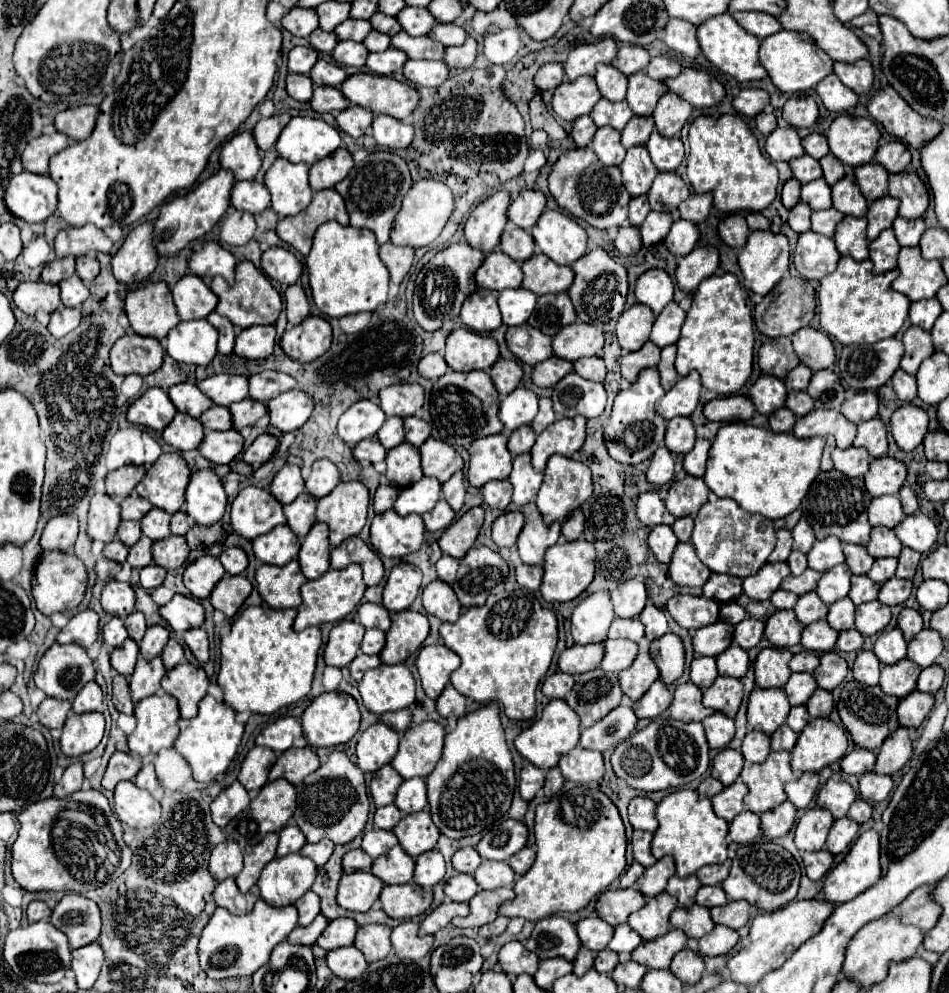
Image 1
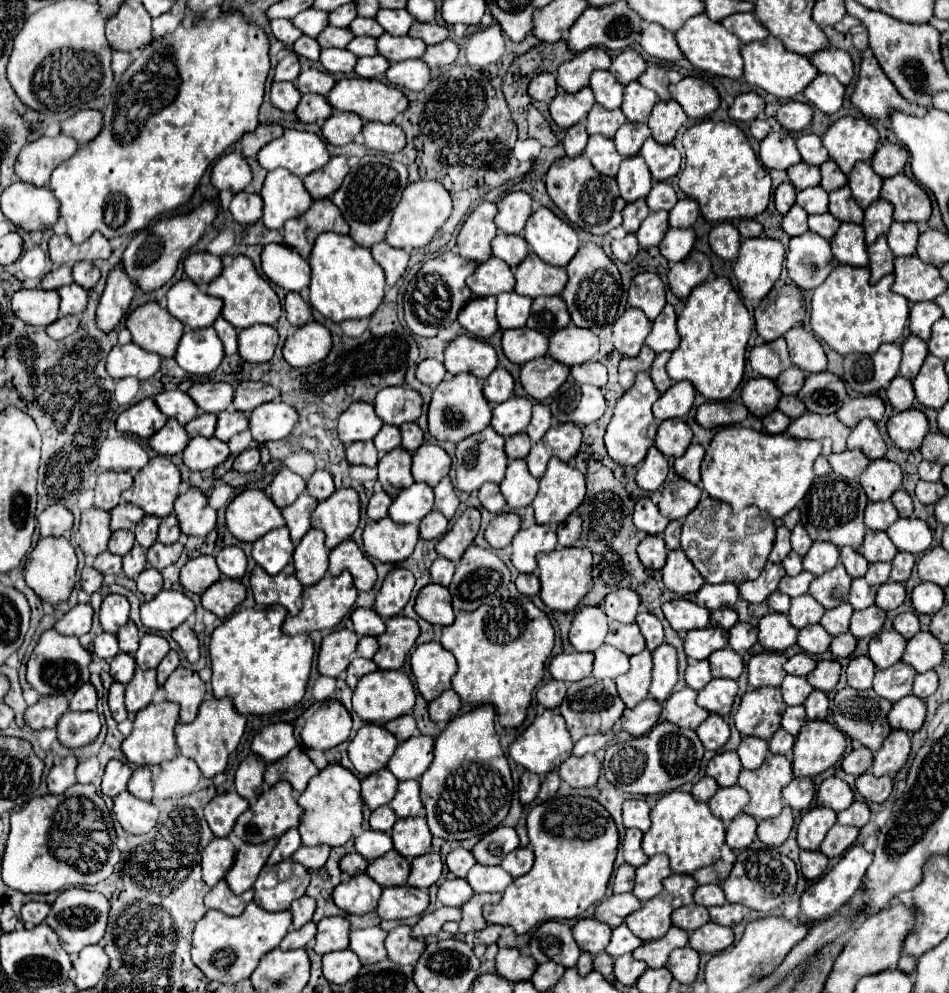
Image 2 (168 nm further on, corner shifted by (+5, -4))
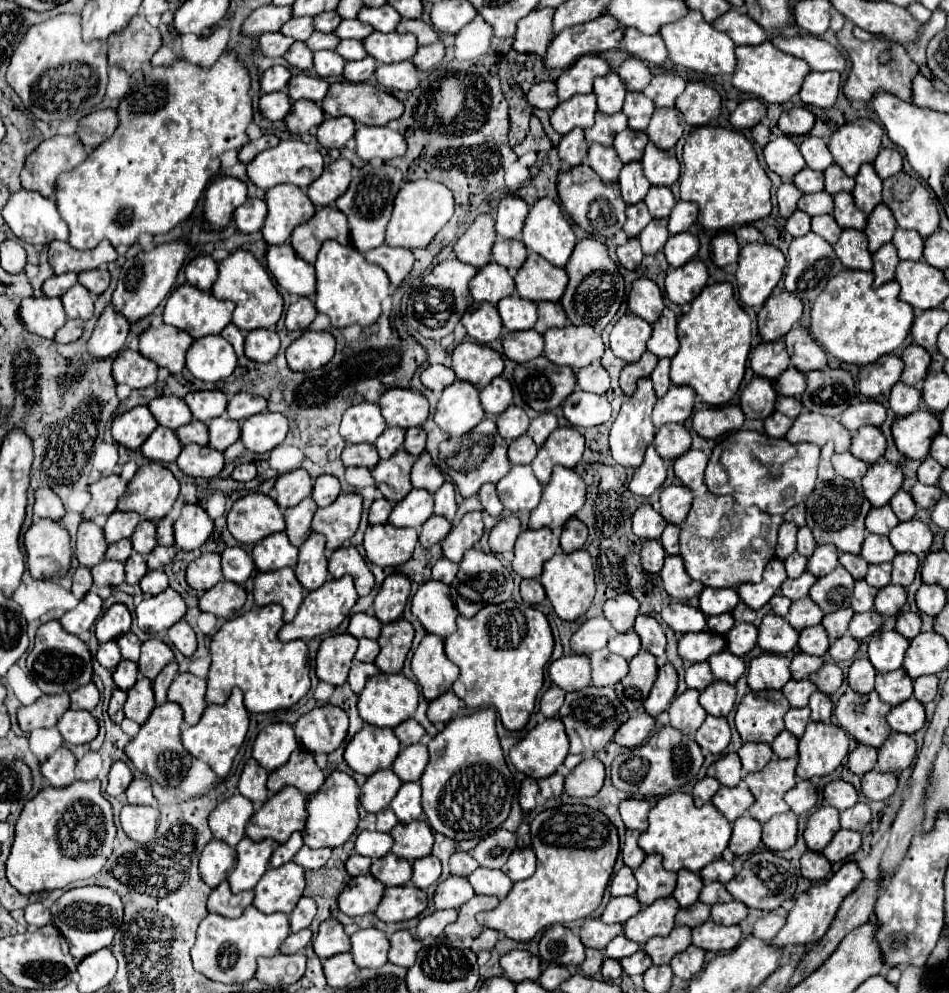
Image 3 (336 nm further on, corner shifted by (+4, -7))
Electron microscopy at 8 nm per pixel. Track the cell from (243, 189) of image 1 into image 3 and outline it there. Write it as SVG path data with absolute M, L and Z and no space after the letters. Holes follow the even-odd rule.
M247 199L241 207L237 207L237 211L233 213L233 221L235 227L241 233L255 233L261 231L263 221L267 215L267 205L263 199Z

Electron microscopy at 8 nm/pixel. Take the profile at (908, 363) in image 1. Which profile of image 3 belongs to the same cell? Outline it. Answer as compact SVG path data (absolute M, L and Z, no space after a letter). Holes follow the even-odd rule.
M911 343L911 345L903 351L901 359L903 359L903 363L905 363L901 381L907 383L907 385L917 385L919 381L923 381L923 377L927 375L927 367L929 367L929 363L931 363L931 355L929 355L923 347Z

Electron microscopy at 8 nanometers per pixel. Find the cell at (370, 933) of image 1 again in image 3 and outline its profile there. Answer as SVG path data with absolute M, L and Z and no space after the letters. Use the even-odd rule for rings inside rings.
M361 929L351 935L351 955L357 967L381 967L391 943L379 929Z

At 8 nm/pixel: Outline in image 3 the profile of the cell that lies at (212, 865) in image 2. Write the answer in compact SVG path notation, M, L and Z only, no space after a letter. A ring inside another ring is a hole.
M211 839L199 857L199 875L211 889L217 887L221 881L225 881L235 865L237 853L227 843L221 843L217 839Z

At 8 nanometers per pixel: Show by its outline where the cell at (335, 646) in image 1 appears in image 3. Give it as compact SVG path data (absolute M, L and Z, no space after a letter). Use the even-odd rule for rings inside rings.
M349 633L329 635L317 651L317 677L331 685L343 685L357 651L357 639Z

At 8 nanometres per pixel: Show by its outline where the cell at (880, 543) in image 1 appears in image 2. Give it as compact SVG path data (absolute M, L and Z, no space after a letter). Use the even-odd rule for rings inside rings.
M868 530L864 544L862 544L862 556L868 562L884 562L884 560L892 560L896 554L896 546L892 544L892 540L886 536L886 532L874 532Z

